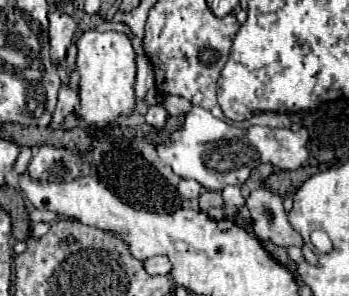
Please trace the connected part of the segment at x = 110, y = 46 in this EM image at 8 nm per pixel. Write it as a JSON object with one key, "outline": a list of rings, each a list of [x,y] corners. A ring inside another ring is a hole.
{"outline":[[[86,30],[76,42],[76,70],[80,74],[80,112],[78,116],[90,126],[104,128],[114,118],[134,112],[134,50],[130,40],[118,32]]]}

